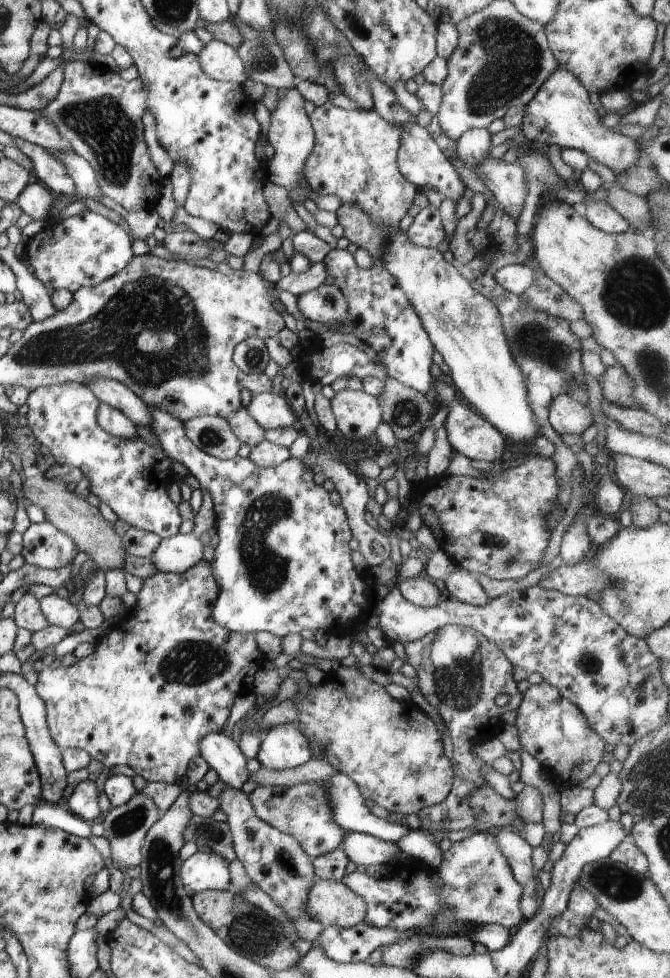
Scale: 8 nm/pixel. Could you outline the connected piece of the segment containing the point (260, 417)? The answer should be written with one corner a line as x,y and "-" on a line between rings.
282,392
254,393
245,409
265,431
289,426
300,427
295,412

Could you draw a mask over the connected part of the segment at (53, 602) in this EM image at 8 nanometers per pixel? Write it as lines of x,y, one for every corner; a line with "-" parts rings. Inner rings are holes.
51,594
39,600
45,619
50,625
56,625
71,632
74,624
79,621
79,610
73,600

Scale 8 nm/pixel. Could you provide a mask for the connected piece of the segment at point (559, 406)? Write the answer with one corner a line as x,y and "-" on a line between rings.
570,394
559,395
552,401
549,406
549,421
559,435
581,435
594,423
590,409

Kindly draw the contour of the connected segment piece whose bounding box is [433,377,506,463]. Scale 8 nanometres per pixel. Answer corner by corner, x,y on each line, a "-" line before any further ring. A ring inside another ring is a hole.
444,377
434,382
433,389
436,391
438,407
449,408
443,427
447,430
447,437
451,444
452,450
456,453
463,454
470,460
486,460
494,462
500,459
506,450
506,440
504,435
491,422
488,422
482,415
463,404
459,399
455,399
455,391
452,385

